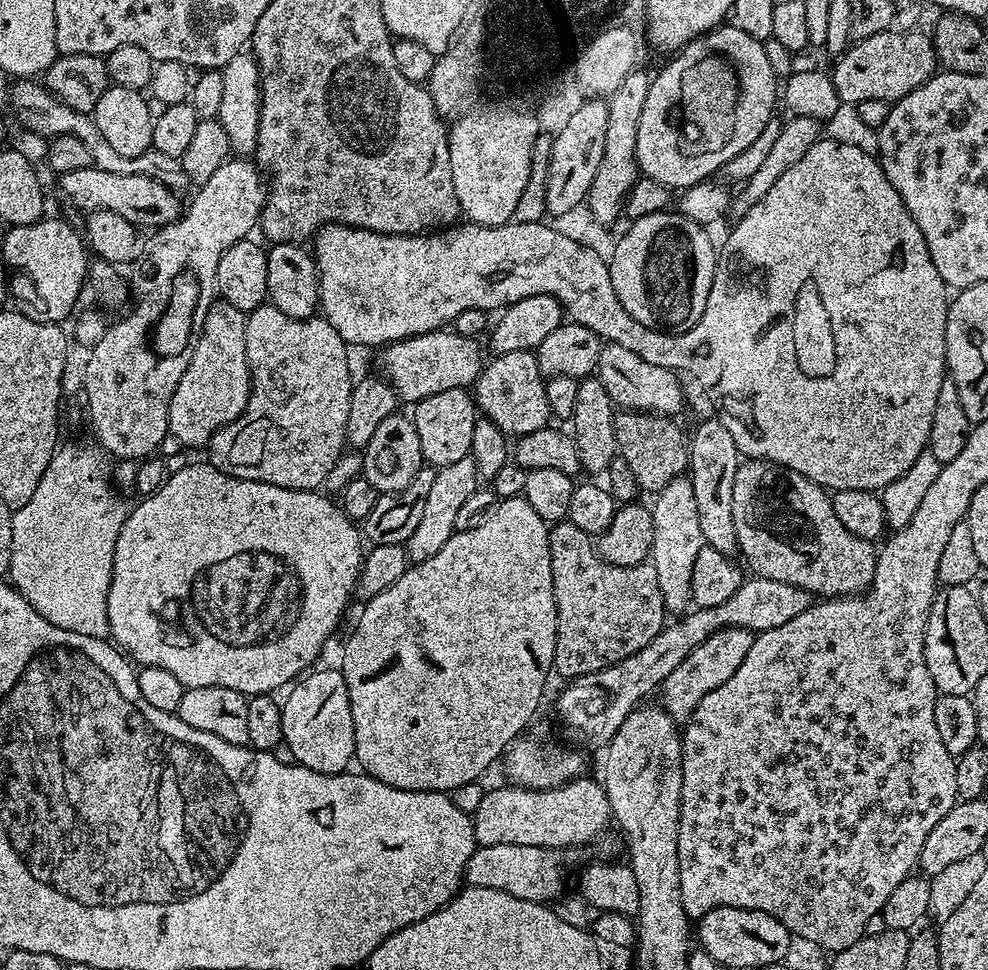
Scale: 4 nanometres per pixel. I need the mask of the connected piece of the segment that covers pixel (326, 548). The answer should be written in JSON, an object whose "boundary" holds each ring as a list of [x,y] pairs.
{"boundary":[[[201,462],[201,464],[188,464],[185,468],[180,468],[176,473],[169,475],[162,487],[157,492],[151,492],[149,496],[143,497],[139,502],[140,505],[133,507],[129,511],[126,522],[122,526],[122,530],[118,534],[118,542],[114,546],[114,566],[112,567],[112,577],[110,578],[110,590],[106,598],[106,614],[108,615],[108,636],[114,641],[117,648],[121,652],[127,654],[137,665],[149,668],[150,666],[158,666],[170,670],[170,674],[174,674],[174,678],[178,678],[178,682],[184,684],[185,689],[201,688],[202,686],[222,686],[230,690],[238,690],[245,696],[262,696],[265,694],[275,693],[275,688],[283,689],[285,686],[291,685],[301,674],[307,673],[313,667],[312,664],[320,656],[320,651],[324,648],[324,643],[332,636],[332,631],[340,624],[340,619],[344,616],[344,611],[348,608],[348,595],[355,593],[358,588],[360,579],[360,565],[364,563],[366,555],[365,545],[362,543],[362,532],[351,518],[338,507],[335,499],[327,500],[324,496],[319,496],[319,491],[313,490],[294,490],[293,488],[283,488],[282,486],[270,486],[266,482],[254,482],[253,480],[243,480],[242,478],[234,478],[222,474],[214,465]]]}

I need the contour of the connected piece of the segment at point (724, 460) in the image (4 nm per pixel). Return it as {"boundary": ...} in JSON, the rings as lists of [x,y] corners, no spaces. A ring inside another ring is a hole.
{"boundary":[[[719,418],[704,420],[690,432],[688,466],[704,542],[731,557],[735,557],[738,552],[738,534],[734,534],[734,474],[741,463],[738,446],[734,446],[730,430],[722,426]]]}

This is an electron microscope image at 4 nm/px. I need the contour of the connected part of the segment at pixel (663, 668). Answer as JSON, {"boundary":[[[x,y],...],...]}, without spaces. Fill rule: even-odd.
{"boundary":[[[753,575],[740,584],[726,602],[718,602],[718,606],[688,610],[673,622],[665,623],[664,629],[658,633],[638,654],[630,658],[622,658],[622,662],[614,662],[614,666],[606,666],[606,670],[577,676],[560,692],[556,700],[556,716],[564,723],[568,732],[577,732],[575,743],[585,749],[603,749],[618,734],[618,726],[626,722],[626,718],[641,703],[643,696],[657,691],[660,683],[710,634],[723,628],[744,628],[747,632],[759,634],[766,630],[774,630],[778,626],[786,626],[786,622],[798,618],[802,610],[806,610],[814,602],[811,592],[798,586],[790,586],[790,582],[774,582],[774,578],[762,578]]]}

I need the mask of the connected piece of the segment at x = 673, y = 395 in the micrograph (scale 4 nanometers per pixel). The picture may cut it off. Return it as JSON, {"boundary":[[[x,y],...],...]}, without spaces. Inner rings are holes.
{"boundary":[[[605,343],[600,349],[600,357],[596,363],[595,375],[602,382],[606,394],[610,394],[613,405],[617,409],[630,412],[654,412],[658,416],[675,417],[676,411],[684,404],[684,388],[680,385],[681,377],[673,369],[664,368],[660,364],[651,364],[638,358],[631,350],[625,350],[623,346]]]}

